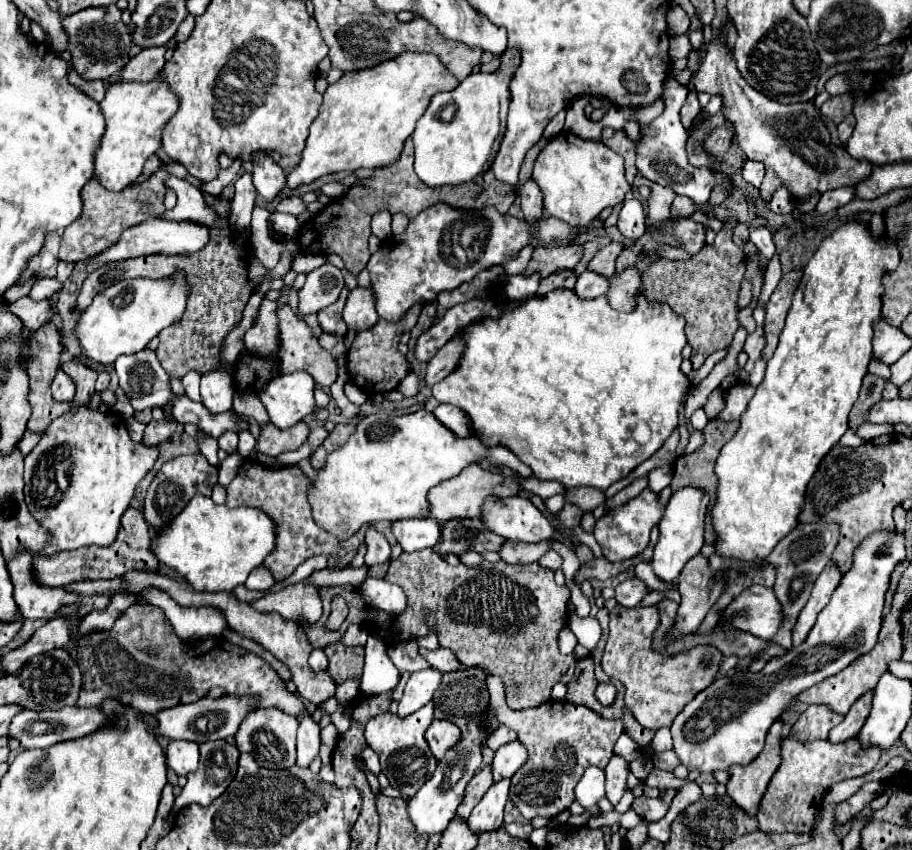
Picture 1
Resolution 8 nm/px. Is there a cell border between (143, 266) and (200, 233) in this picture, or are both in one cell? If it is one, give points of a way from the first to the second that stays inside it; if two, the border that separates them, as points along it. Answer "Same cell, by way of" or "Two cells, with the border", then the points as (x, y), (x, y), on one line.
Two cells, with the border (101, 264), (150, 255), (193, 255), (204, 249), (210, 242), (209, 225)

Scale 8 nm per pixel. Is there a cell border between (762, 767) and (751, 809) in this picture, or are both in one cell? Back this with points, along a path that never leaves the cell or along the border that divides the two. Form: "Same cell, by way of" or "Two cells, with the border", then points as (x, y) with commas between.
Same cell, by way of (748, 794)

